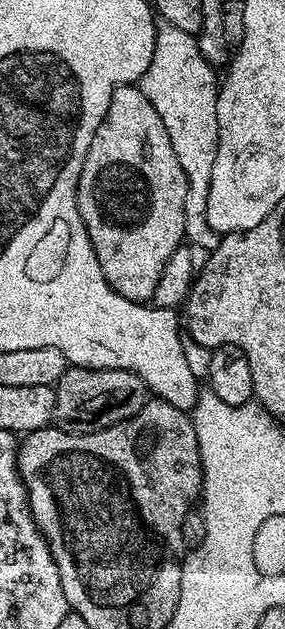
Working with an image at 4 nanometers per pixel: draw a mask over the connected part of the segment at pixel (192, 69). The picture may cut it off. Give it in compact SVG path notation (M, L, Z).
M164 20L157 22L156 43L152 51L152 61L144 71L140 82L142 93L156 107L168 139L172 139L172 151L180 159L188 183L186 196L187 210L205 210L208 191L212 183L212 163L216 159L218 146L218 124L216 123L216 99L220 77L215 66L208 64L200 55L197 36Z

